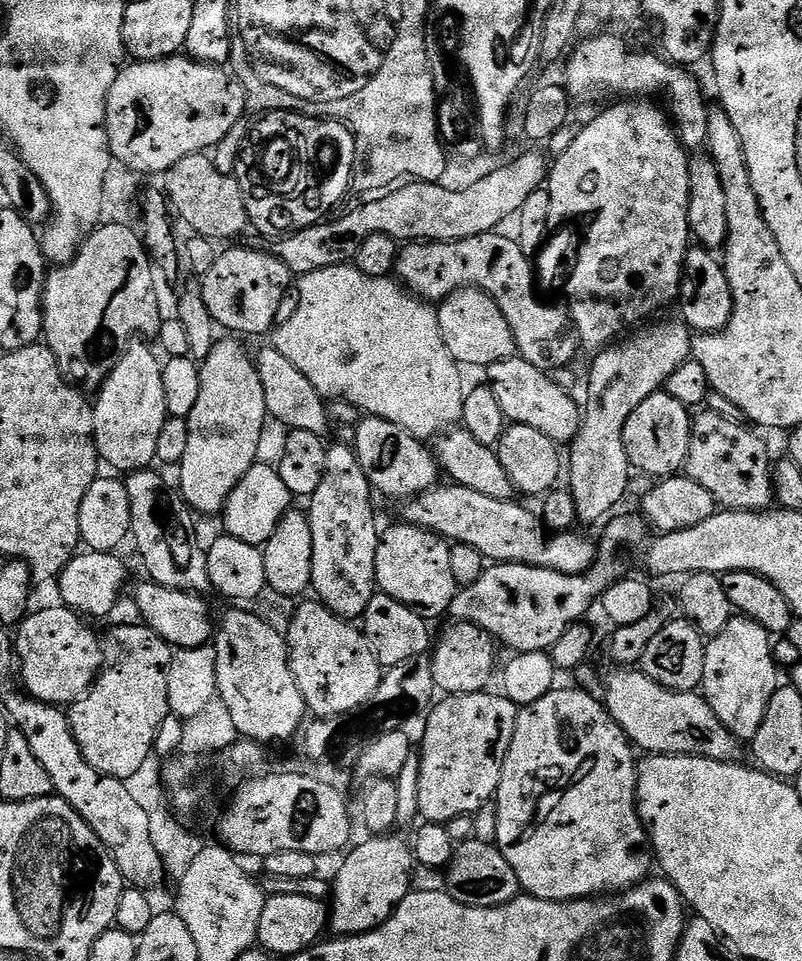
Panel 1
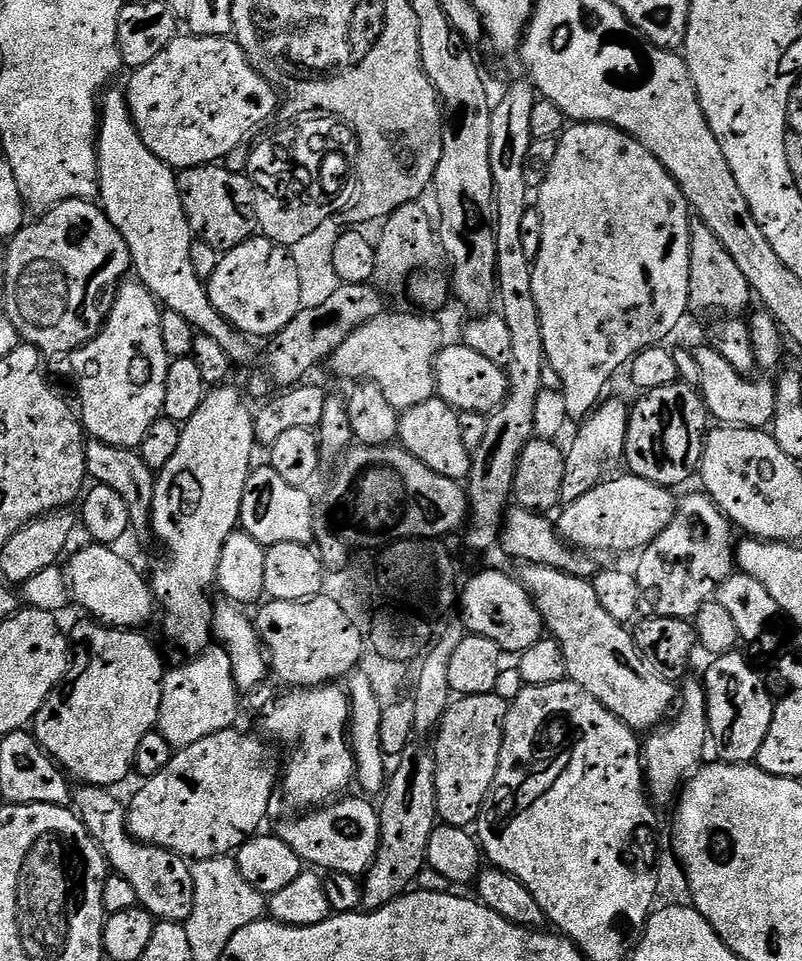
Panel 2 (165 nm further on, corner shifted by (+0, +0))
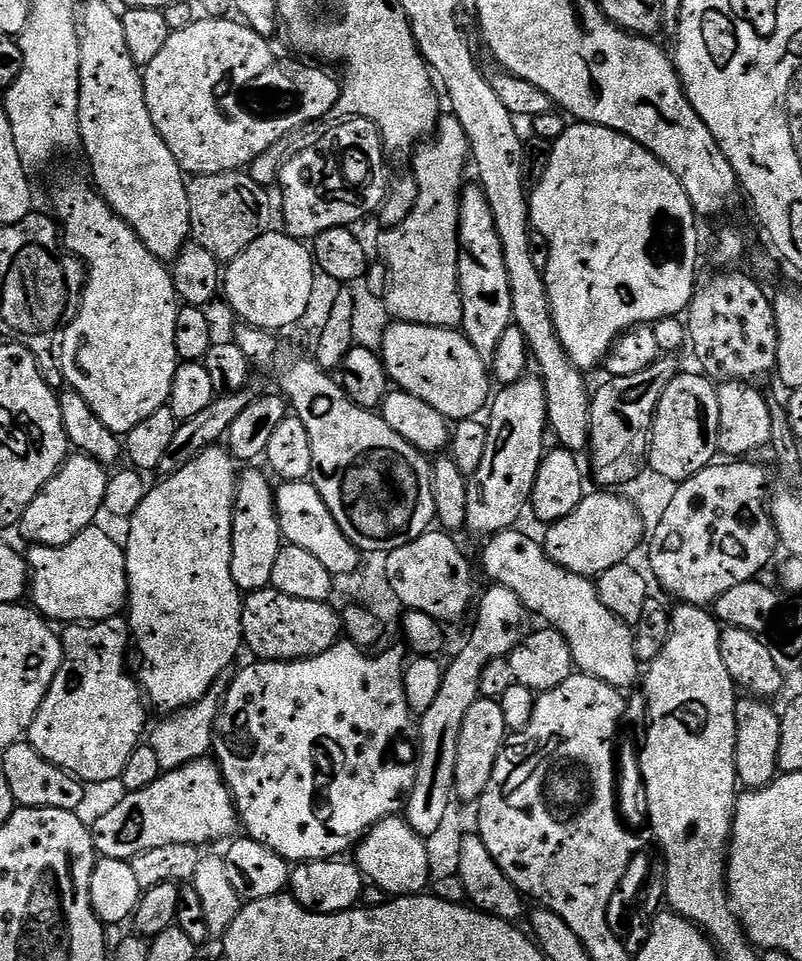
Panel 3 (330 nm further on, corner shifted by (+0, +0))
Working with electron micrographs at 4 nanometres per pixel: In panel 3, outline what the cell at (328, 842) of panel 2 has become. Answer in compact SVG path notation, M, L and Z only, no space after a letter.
M403 815L382 818L369 832L365 832L363 839L355 846L354 854L354 863L365 881L377 884L389 897L418 896L429 887L425 837L410 827Z

